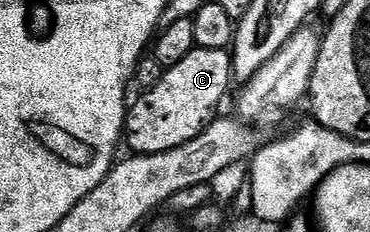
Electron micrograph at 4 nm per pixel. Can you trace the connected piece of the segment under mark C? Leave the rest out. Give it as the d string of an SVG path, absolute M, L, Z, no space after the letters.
M197 47L178 65L167 68L158 85L145 90L136 104L129 106L124 120L123 138L128 143L128 151L138 155L150 153L166 153L166 149L178 149L178 145L186 145L186 141L194 141L198 133L205 131L218 117L216 111L220 102L228 95L228 86L233 85L232 56L228 51L218 49L202 49Z

